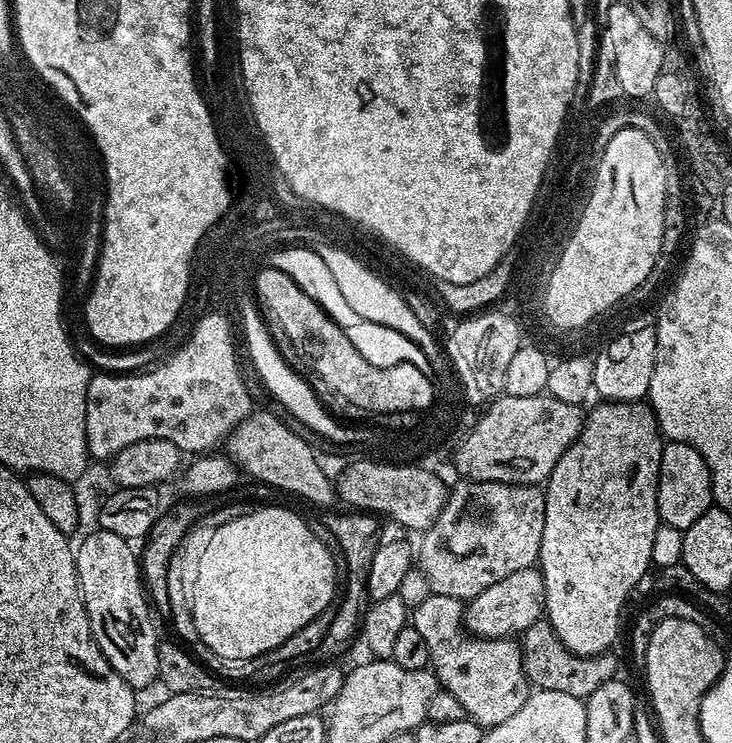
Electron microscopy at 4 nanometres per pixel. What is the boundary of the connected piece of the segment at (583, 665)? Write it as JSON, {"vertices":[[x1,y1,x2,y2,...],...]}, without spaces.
{"vertices":[[544,618,536,620,534,626,524,631,520,653,524,659,524,673,533,689,558,690,562,694,574,694,574,698,582,701,617,675,615,651,600,652,597,656,574,654,556,637,551,624]]}

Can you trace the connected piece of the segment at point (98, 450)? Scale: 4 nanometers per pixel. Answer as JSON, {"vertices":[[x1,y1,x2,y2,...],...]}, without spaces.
{"vertices":[[218,310,211,319,206,319,200,324,199,332,196,332,195,339,184,348,183,354,176,356,168,367,160,369,160,372,148,377,135,378,129,380,123,374,96,374,88,382,88,397,86,398,86,442,88,443,88,454,93,461,104,460,111,461,112,457,117,456,122,450,126,450,126,446,134,446,136,442,143,440,165,440,166,442,174,442,174,446,178,446,181,453,188,454,204,454,212,448,216,443,227,441,229,434,241,424,245,418,253,411,252,396,248,393,248,388,244,385,244,376,240,373,240,364,236,361,236,344,232,341,232,328,228,325,228,320,224,317,225,313]]}

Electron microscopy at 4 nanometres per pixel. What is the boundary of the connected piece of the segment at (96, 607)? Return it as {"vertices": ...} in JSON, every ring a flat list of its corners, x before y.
{"vertices":[[93,530,80,548,75,549,76,576,80,580,80,597,84,599,86,614,90,618,92,637,102,654,110,662,110,666,133,690,141,690,147,684,157,683,159,643,156,638,156,624,152,621,153,609,146,595,143,579,140,575,138,552,129,541,118,538,118,534]]}

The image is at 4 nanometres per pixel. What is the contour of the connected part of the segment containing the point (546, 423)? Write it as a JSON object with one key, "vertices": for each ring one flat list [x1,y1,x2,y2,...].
{"vertices":[[504,394,491,401,483,412,484,417,473,426,472,433,467,433,455,449,456,468,465,480,503,484,543,485,558,458,578,438,585,418,581,405,567,404,547,394,530,398]]}

